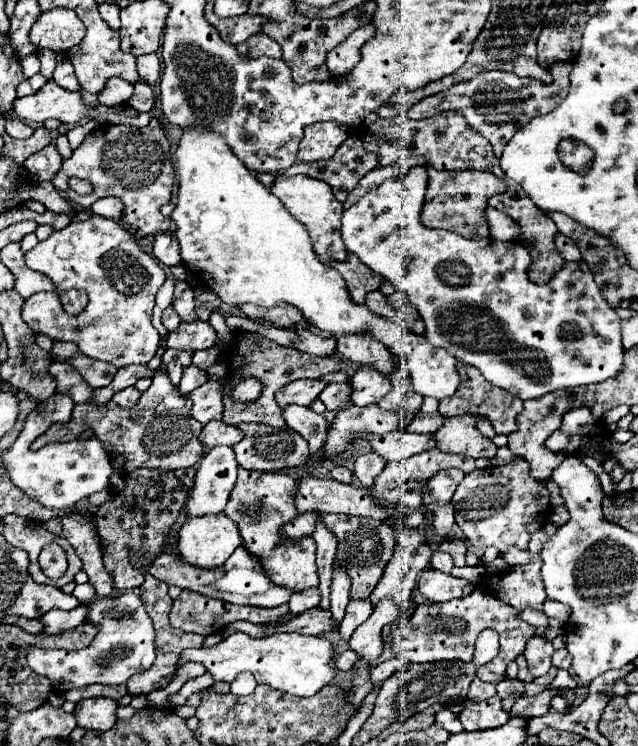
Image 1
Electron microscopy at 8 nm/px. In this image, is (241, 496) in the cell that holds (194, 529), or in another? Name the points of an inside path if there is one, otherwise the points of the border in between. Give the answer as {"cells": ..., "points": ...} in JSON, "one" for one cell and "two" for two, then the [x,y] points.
{"cells":"two","points":[[223,512],[226,514],[227,518],[231,519],[231,522],[235,523],[235,526],[238,526],[238,531],[243,541],[242,545]]}

